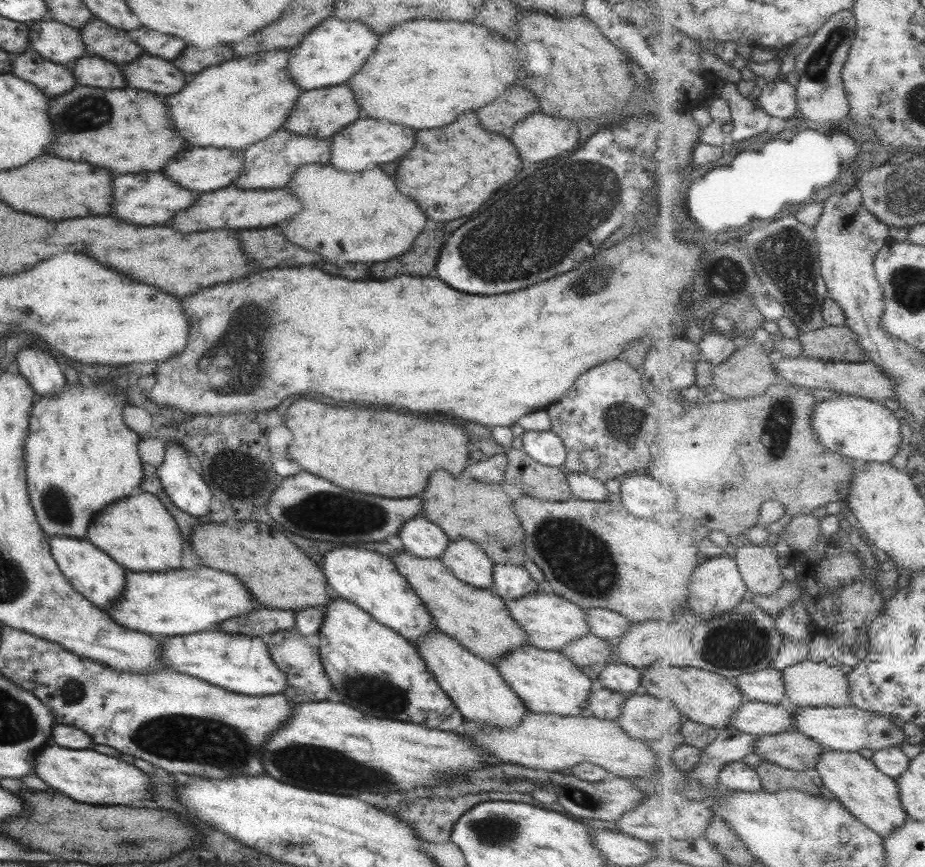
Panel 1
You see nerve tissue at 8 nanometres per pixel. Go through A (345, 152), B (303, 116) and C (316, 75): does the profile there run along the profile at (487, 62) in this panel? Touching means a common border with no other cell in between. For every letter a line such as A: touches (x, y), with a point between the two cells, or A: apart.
A: touches (390, 122)
B: touches (354, 97)
C: touches (365, 61)

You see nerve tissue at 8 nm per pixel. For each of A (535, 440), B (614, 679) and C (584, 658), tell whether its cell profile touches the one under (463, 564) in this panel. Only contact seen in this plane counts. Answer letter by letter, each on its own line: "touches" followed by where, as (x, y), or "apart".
A: apart
B: apart
C: apart

